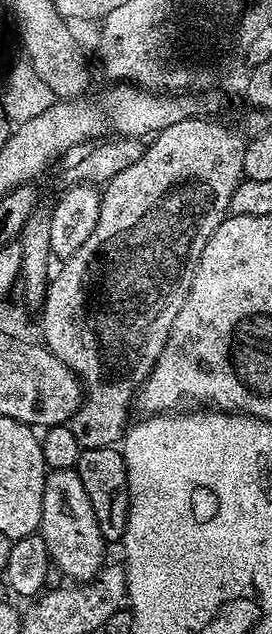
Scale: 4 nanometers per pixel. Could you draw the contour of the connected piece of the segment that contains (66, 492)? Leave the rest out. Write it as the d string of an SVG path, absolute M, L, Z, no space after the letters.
M50 470L46 474L39 533L47 545L52 566L58 567L66 580L92 581L107 562L105 538L99 533L95 509L91 509L91 501L87 501L87 489L83 489L76 470Z

